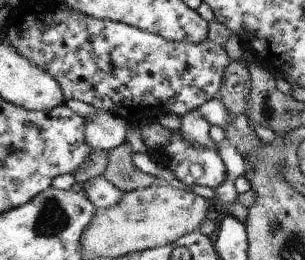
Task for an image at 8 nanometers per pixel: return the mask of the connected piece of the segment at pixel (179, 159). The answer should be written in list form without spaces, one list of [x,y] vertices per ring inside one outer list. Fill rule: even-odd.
[[[177,130],[164,148],[162,158],[170,158],[168,168],[186,186],[218,188],[226,178],[226,166],[214,148],[188,144]]]

